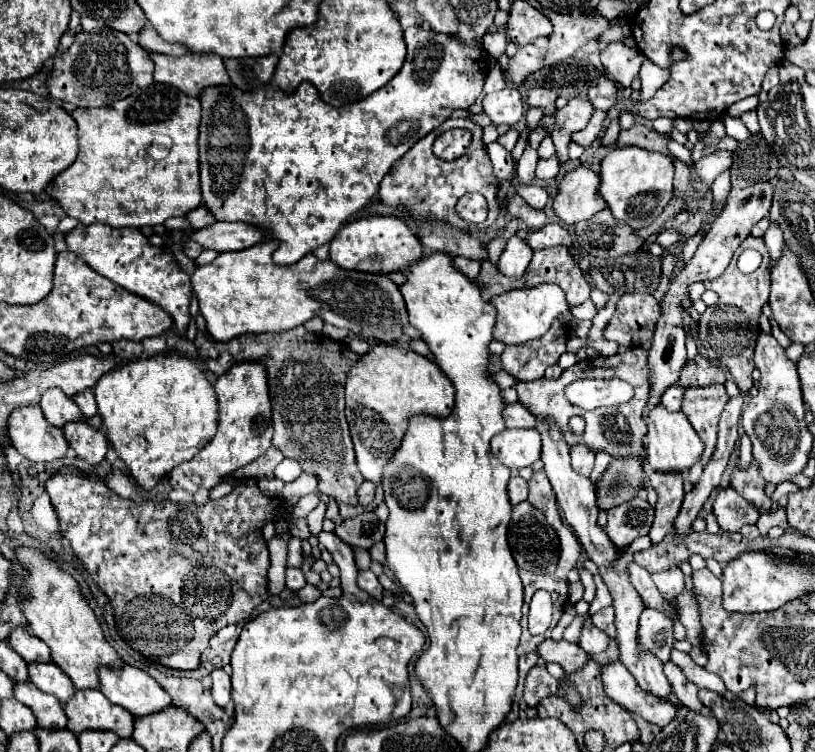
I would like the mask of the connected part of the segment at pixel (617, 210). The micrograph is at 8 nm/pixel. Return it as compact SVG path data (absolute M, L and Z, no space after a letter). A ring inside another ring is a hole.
M635 146L613 148L601 162L599 194L607 202L609 210L613 212L613 216L617 220L623 220L631 228L645 228L645 226L651 226L657 220L657 216L663 212L667 202L671 200L671 196L673 196L673 172L675 172L673 160L667 154L649 152L649 150L641 150L641 148L635 148Z

